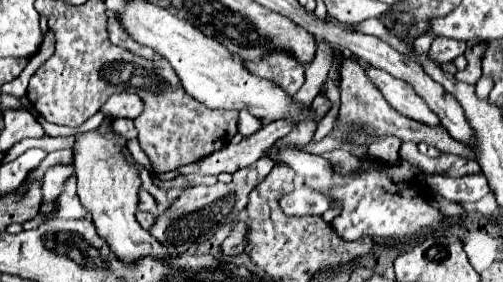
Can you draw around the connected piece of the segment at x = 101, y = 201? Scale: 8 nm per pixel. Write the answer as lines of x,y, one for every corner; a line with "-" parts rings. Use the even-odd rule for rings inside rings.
105,116
103,124
97,130
81,134
77,138
77,142
73,144
77,194
81,198
81,204
93,214
93,224
97,226
97,232
103,234
103,238
109,242
111,250
123,262
135,262
137,258
143,258
143,256
165,258
165,256
169,256
169,250
165,246
161,246
135,220
137,202
139,202
137,194
139,194
139,186
141,186
139,166
125,160
123,150
125,150
127,140
111,128
111,122
113,122
113,118

